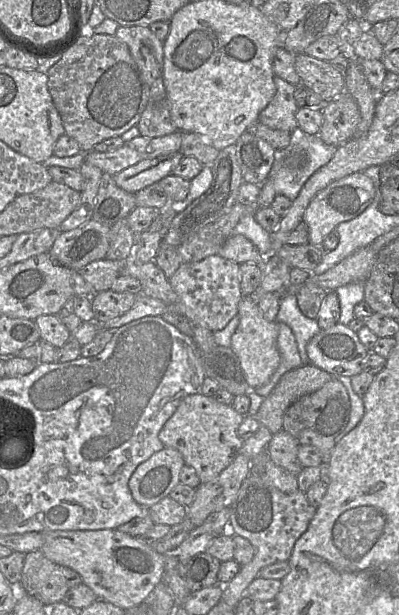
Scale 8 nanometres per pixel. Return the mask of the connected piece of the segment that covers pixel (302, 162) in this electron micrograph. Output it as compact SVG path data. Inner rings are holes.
M298 127L293 132L293 140L285 149L278 151L267 180L273 185L276 195L284 195L292 202L298 197L307 180L334 156L336 146L325 144L319 134L310 135L300 132Z

